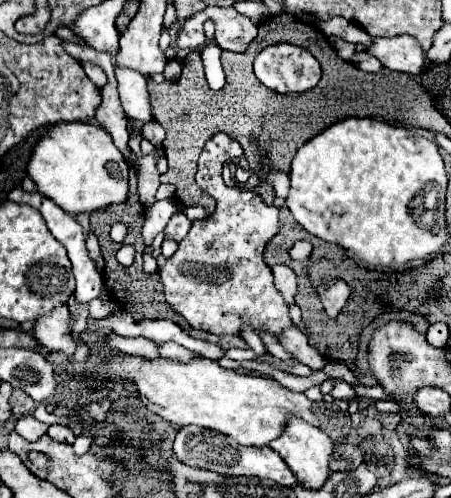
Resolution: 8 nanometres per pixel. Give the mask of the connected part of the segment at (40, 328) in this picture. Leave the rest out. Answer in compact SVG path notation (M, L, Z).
M62 304L58 310L38 318L38 322L34 322L34 336L50 352L60 350L72 356L76 352L76 342L68 330L68 306Z

